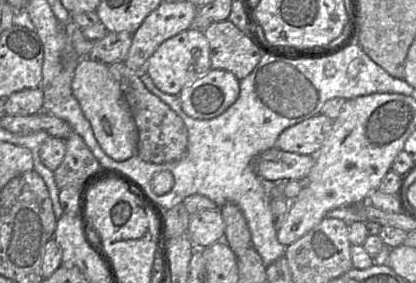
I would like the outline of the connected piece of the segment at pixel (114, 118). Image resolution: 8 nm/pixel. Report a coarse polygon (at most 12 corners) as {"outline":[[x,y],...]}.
{"outline":[[80,59],[72,91],[102,150],[135,155],[135,121],[109,65]]}

